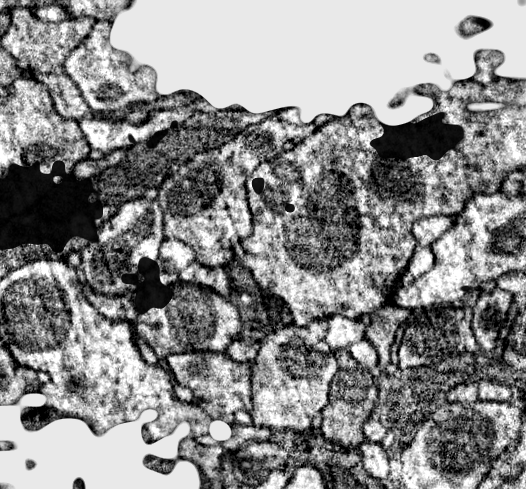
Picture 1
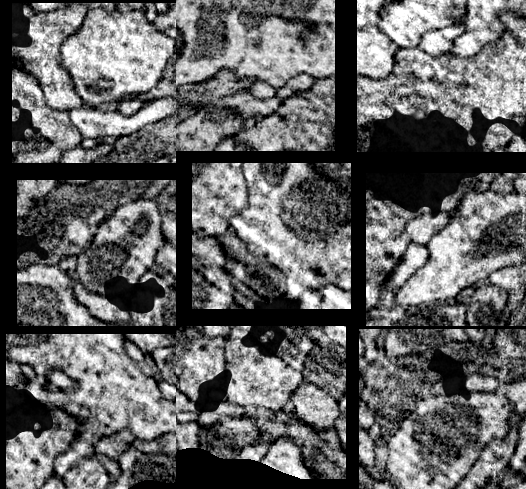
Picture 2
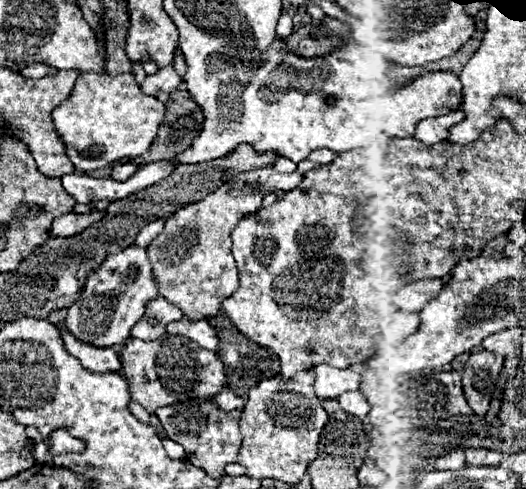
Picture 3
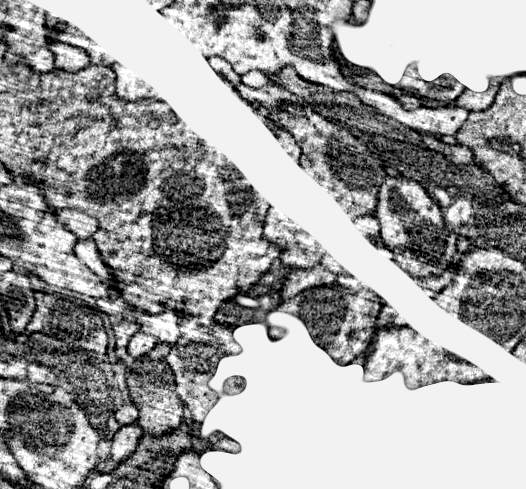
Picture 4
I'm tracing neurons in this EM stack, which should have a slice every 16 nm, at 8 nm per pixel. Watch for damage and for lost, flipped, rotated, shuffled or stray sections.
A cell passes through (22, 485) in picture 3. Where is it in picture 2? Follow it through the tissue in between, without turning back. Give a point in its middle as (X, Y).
(16, 452)

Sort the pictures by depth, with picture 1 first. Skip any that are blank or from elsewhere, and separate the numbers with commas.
1, 4, 2, 3

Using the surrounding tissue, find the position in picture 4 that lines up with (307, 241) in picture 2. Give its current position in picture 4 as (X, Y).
(195, 272)

